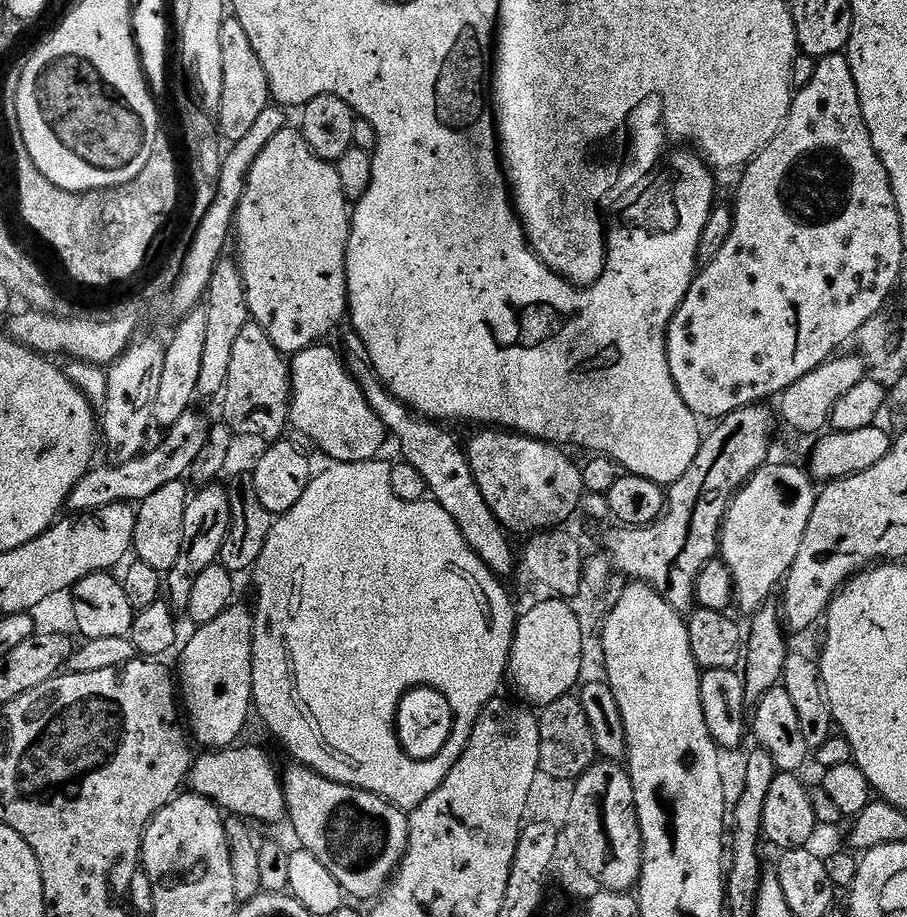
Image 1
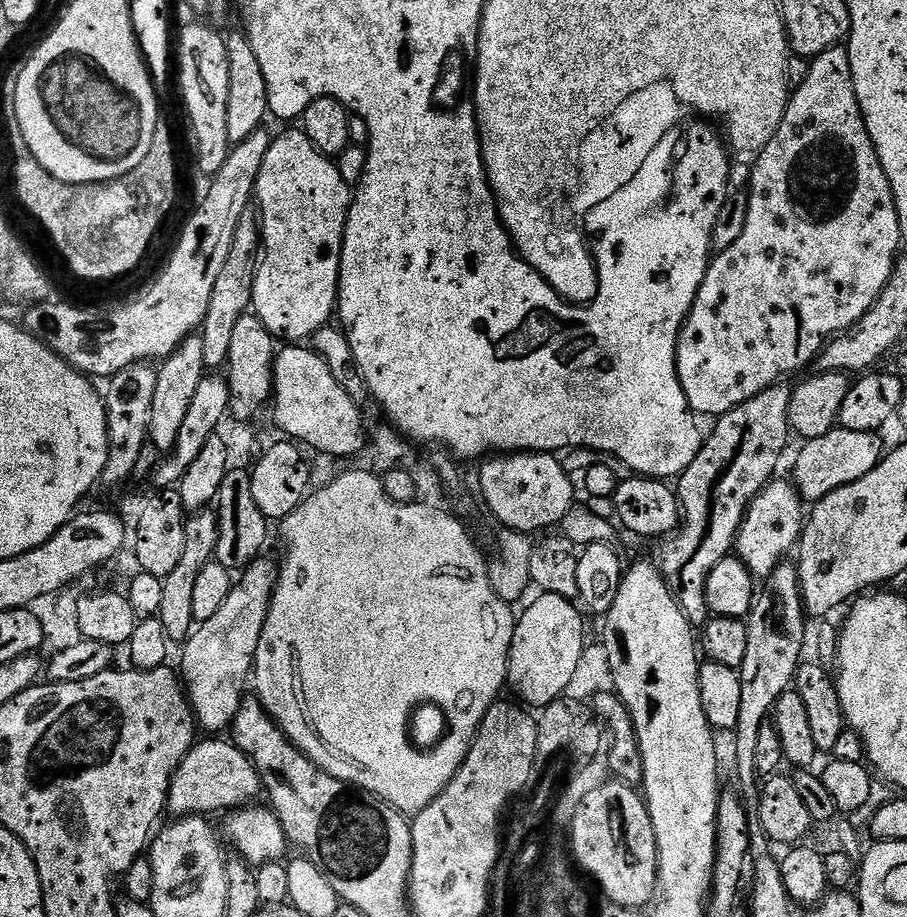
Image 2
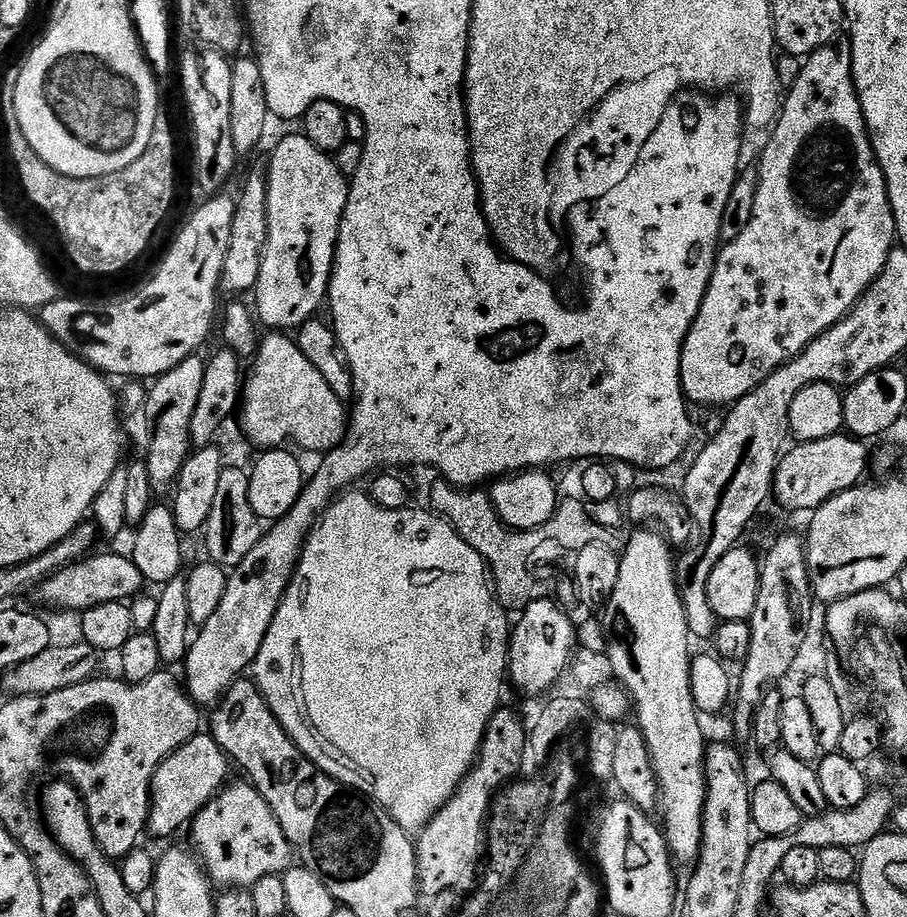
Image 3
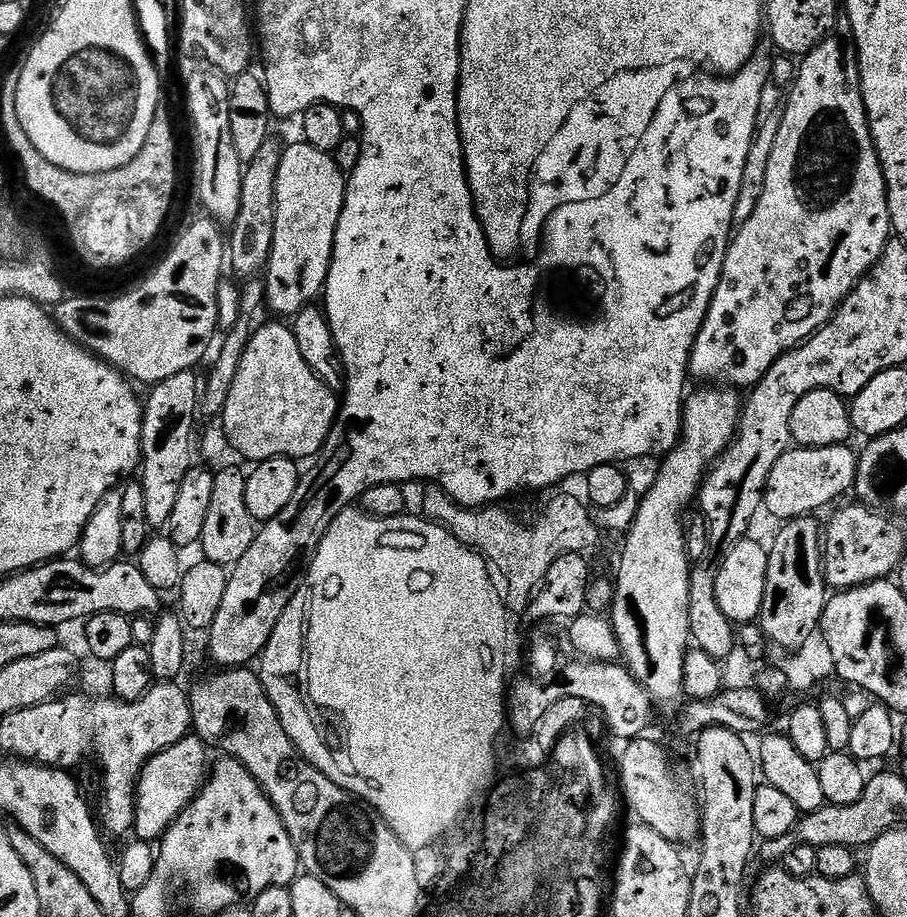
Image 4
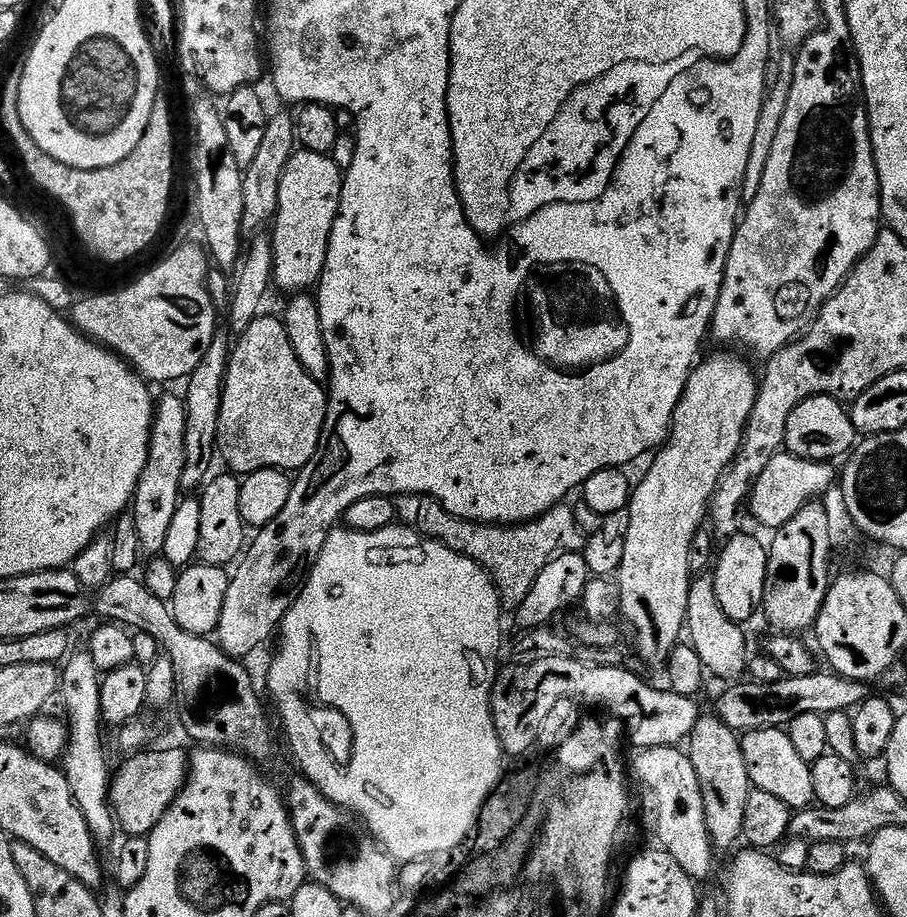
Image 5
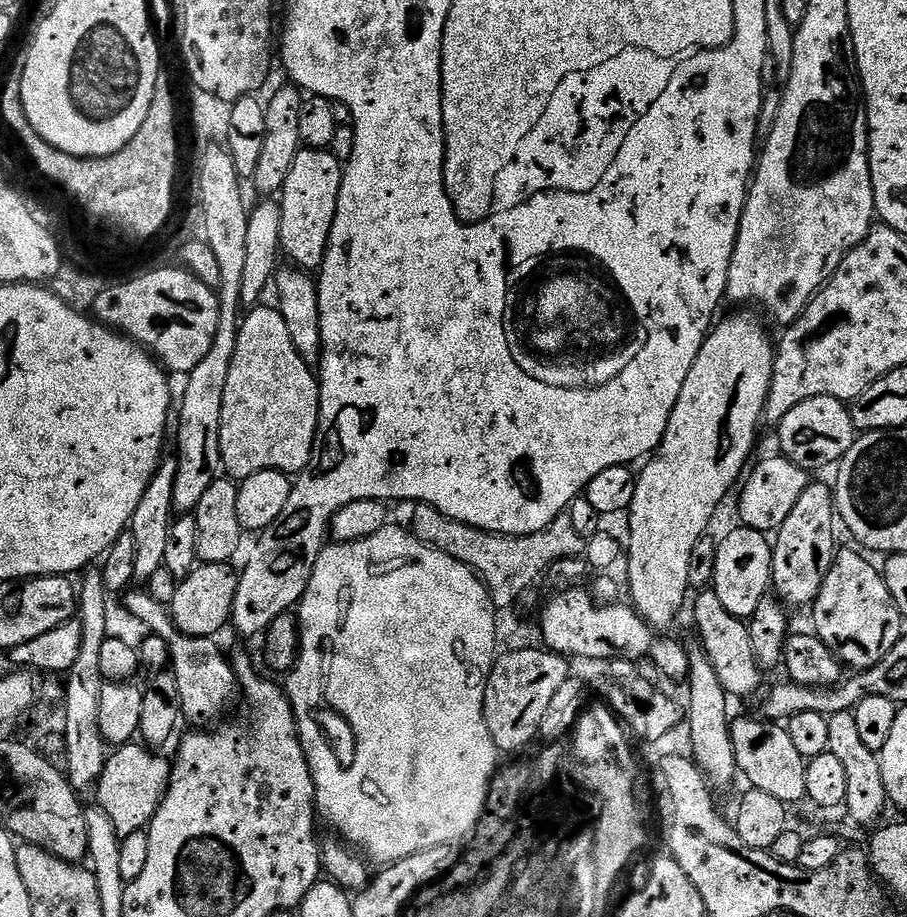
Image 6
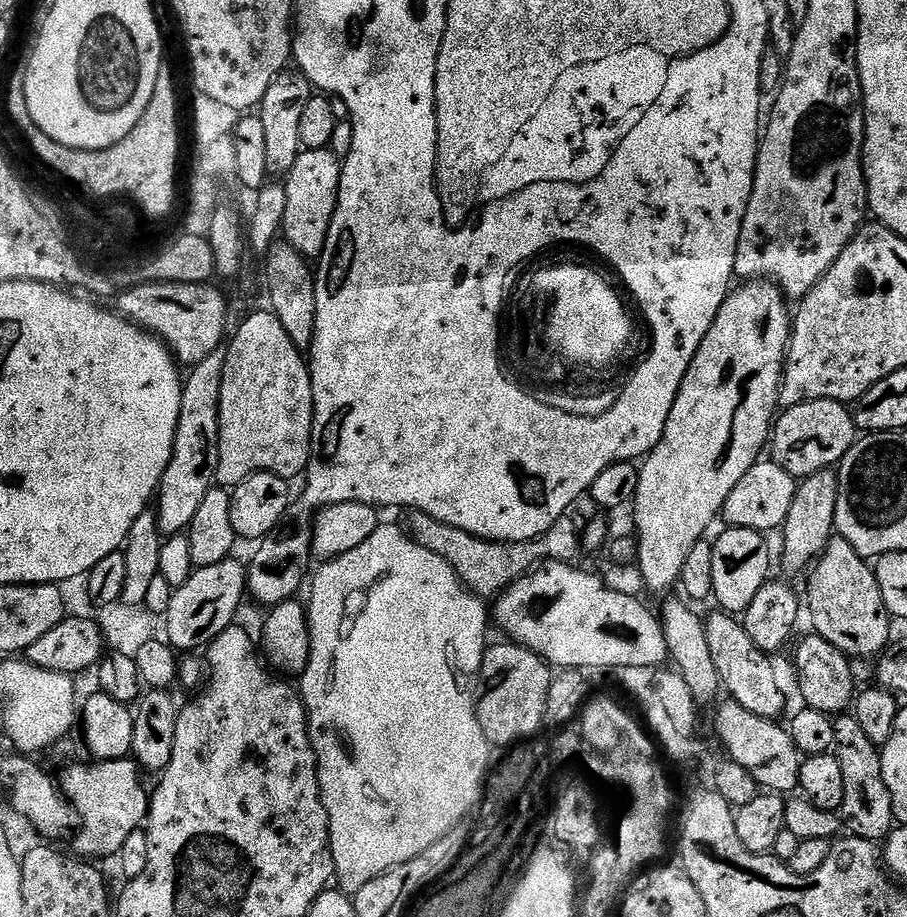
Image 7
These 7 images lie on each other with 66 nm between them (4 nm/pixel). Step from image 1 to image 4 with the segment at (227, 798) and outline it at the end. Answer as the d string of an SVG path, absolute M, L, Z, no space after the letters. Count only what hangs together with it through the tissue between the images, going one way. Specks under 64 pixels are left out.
M189 734L181 738L174 746L163 748L146 766L136 783L136 823L135 839L156 842L190 806L190 802L198 795L208 779L210 771L210 749L199 736Z

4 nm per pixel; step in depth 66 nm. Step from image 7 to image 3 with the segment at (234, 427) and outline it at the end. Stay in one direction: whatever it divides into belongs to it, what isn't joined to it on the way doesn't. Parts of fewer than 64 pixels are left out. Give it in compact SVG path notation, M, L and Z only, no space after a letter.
M276 330L268 334L265 340L263 337L259 341L251 364L252 369L249 372L247 369L246 379L242 384L242 403L238 408L238 421L249 445L260 450L280 450L289 440L290 443L297 444L292 445L297 449L305 448L306 451L317 454L329 452L331 448L339 446L348 427L346 406L334 395L334 390L330 390L326 378L322 378L322 374L318 374L318 369L306 359L306 354L302 354L291 335Z

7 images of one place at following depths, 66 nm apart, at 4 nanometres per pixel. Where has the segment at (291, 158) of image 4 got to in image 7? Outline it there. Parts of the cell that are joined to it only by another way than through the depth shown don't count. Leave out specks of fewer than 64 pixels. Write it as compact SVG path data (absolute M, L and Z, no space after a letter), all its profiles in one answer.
M331 147L301 151L294 170L283 181L286 190L286 218L282 229L283 239L305 258L319 258L324 252L330 222L336 213L340 193L341 157L333 154Z

